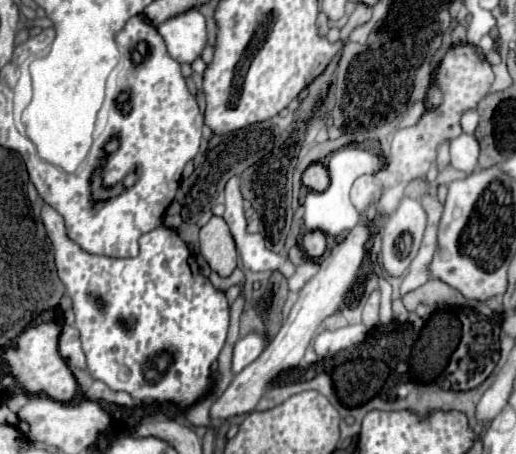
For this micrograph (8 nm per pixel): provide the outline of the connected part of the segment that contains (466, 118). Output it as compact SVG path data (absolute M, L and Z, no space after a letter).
M470 109L462 115L462 129L464 129L464 133L474 133L476 127L478 127L478 113L476 113L476 109Z

